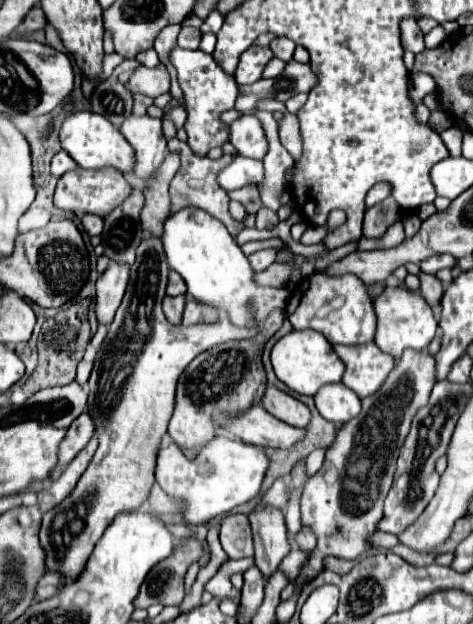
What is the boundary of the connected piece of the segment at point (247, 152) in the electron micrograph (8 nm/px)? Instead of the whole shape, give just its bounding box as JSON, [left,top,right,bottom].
[231,116,267,160]

